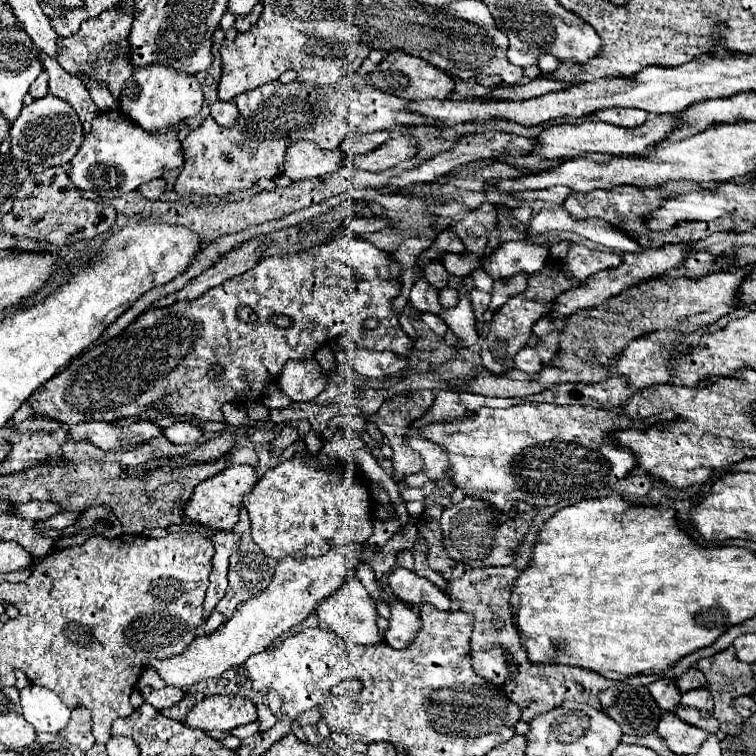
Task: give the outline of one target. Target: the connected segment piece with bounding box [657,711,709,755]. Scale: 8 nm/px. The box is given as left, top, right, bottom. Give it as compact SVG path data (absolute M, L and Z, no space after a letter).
M667 711L659 725L657 725L657 733L661 735L661 739L665 739L667 747L677 753L677 755L693 755L699 751L701 743L707 741L707 733L703 729L697 729L685 721L681 721L675 713Z

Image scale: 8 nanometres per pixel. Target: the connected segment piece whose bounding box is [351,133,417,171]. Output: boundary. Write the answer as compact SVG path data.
M399 133L399 135L391 135L391 139L381 147L377 147L375 151L353 157L351 165L365 171L385 171L399 165L401 161L411 159L415 153L417 153L415 141Z

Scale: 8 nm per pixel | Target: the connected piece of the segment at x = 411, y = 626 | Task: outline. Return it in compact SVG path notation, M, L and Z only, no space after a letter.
M393 595L389 607L391 607L391 619L389 619L389 629L385 631L385 641L393 649L403 649L413 641L413 637L417 637L421 629L419 613L397 601Z

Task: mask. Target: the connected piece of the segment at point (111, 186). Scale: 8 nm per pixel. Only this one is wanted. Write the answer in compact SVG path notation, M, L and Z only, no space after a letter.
M101 111L93 119L91 133L85 135L79 153L71 161L71 181L83 189L97 193L99 197L119 197L135 191L139 185L163 177L167 171L181 167L185 161L177 131L165 131L151 135L139 125L133 125L121 111Z

